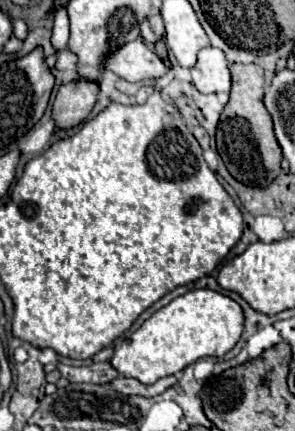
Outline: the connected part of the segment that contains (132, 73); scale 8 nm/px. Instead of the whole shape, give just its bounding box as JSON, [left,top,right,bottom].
[108,39,168,81]

